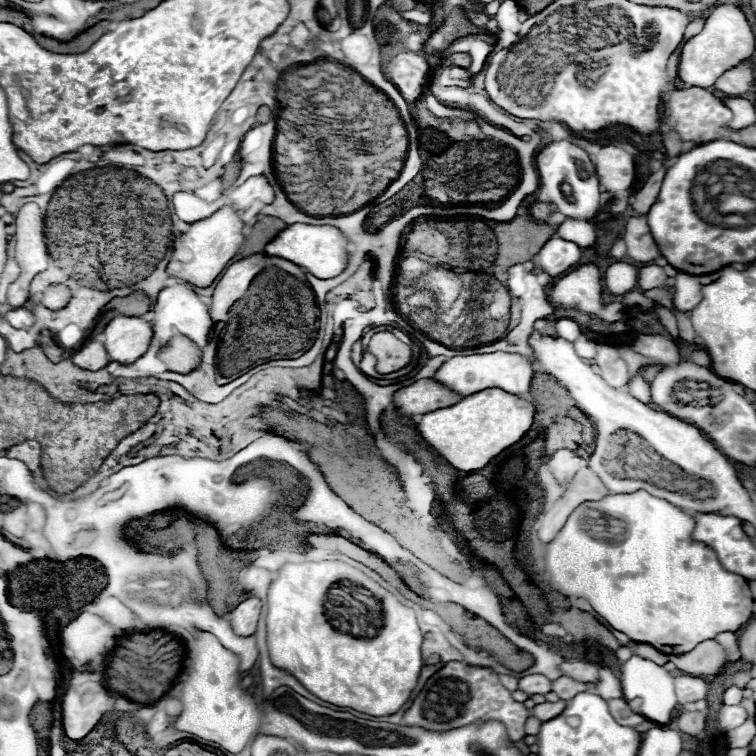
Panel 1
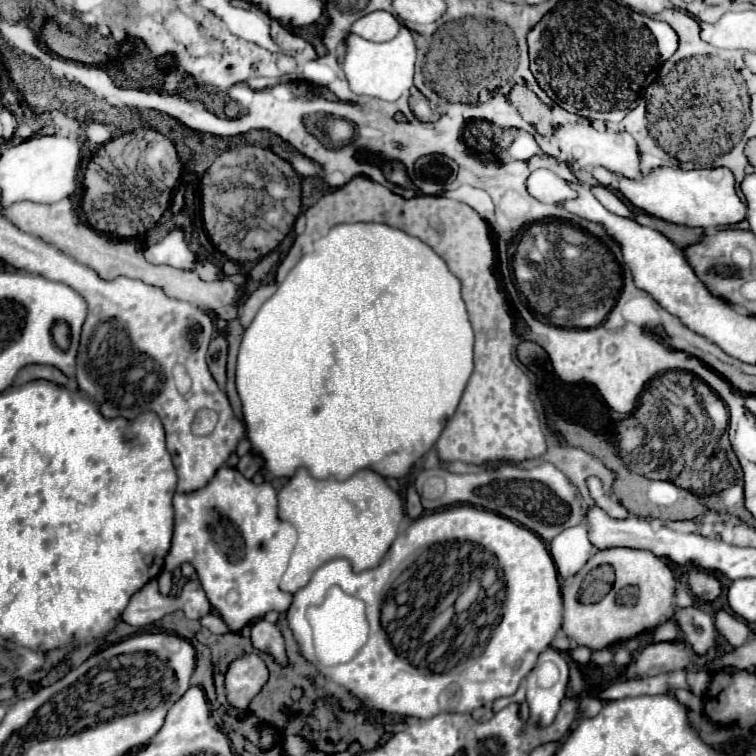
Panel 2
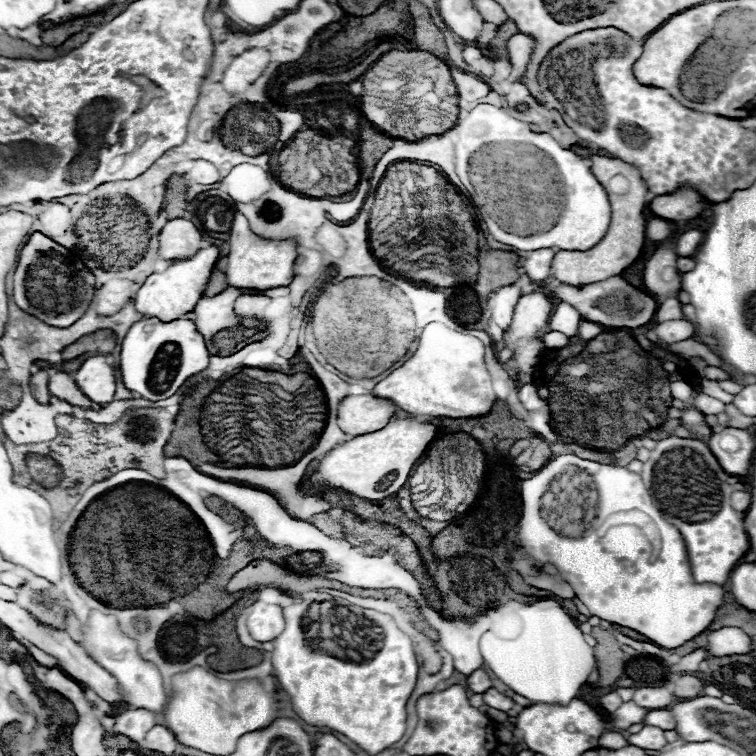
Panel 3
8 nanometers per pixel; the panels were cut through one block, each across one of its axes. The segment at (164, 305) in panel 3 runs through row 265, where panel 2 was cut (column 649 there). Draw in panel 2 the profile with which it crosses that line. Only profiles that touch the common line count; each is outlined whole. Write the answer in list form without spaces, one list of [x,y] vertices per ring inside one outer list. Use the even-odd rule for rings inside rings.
[[[656,168],[640,180],[620,178],[620,192],[640,212],[654,218],[690,226],[690,228],[720,228],[746,220],[746,202],[736,192],[736,180],[728,168],[702,168],[702,170],[678,170]]]

